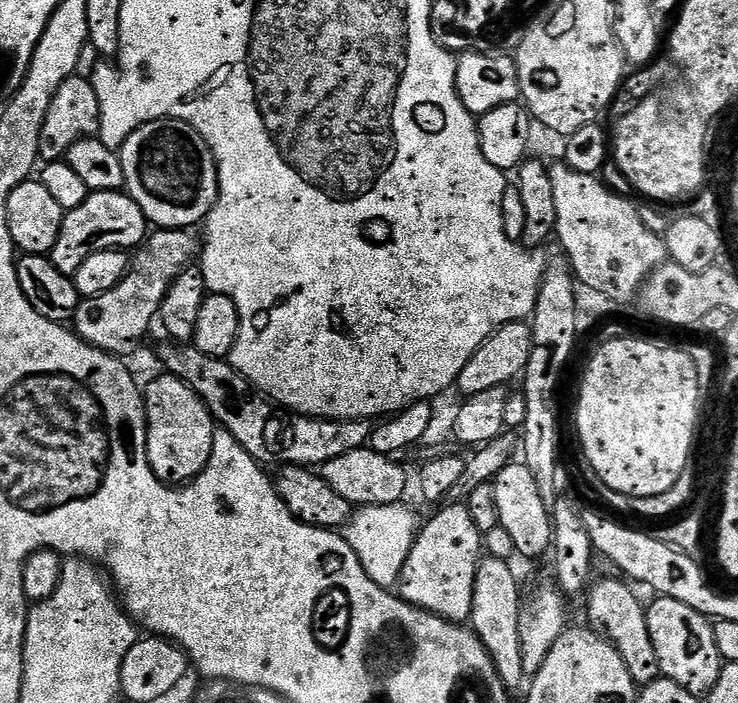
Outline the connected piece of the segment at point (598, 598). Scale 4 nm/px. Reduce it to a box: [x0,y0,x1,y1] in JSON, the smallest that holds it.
[587,579,661,686]

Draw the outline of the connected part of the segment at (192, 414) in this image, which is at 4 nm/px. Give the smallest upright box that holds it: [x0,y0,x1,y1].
[142,375,218,486]

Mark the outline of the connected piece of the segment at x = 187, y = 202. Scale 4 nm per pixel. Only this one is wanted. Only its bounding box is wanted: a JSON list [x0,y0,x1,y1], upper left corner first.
[119,120,220,230]

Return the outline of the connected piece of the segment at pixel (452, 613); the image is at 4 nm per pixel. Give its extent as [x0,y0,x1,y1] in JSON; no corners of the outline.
[400,502,482,622]

